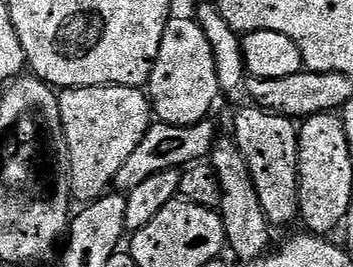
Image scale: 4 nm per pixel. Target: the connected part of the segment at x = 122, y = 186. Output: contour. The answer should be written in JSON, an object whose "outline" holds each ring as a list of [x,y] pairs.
{"outline":[[[206,120],[190,126],[176,126],[166,122],[154,121],[149,131],[139,140],[139,148],[127,156],[123,168],[115,176],[113,186],[118,191],[128,192],[139,188],[143,180],[151,180],[155,172],[167,172],[168,170],[181,170],[186,166],[200,163],[212,155],[214,145],[219,137],[219,131],[212,126],[212,121]]]}

